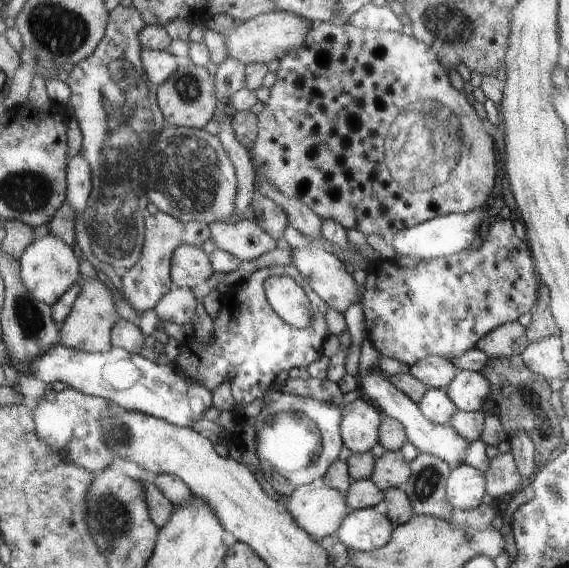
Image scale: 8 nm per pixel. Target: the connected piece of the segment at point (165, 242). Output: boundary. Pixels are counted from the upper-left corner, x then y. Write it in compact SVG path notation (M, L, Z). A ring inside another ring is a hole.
M157 212L146 222L146 241L143 246L143 254L139 262L133 268L123 273L123 286L119 285L118 292L126 299L126 302L141 316L151 310L159 302L159 299L173 288L170 270L173 252L180 245L195 245L201 247L206 240L211 240L210 226L199 222L181 222L175 217L167 216L163 212Z

